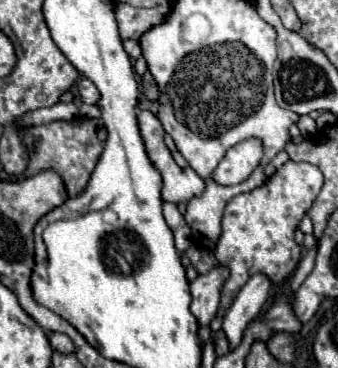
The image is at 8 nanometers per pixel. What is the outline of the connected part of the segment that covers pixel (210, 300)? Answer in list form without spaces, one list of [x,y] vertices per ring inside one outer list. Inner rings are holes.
[[[216,267],[206,275],[198,275],[190,283],[192,305],[190,311],[198,319],[198,325],[208,325],[218,309],[220,303],[220,287],[228,279],[226,267]]]

